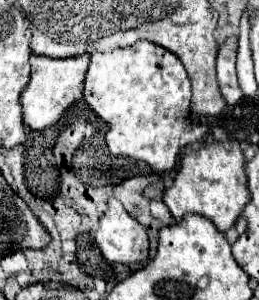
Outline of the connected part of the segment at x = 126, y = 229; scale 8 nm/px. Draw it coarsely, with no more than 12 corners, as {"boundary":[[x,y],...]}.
{"boundary":[[116,198],[94,238],[108,262],[148,258],[146,228]]}

